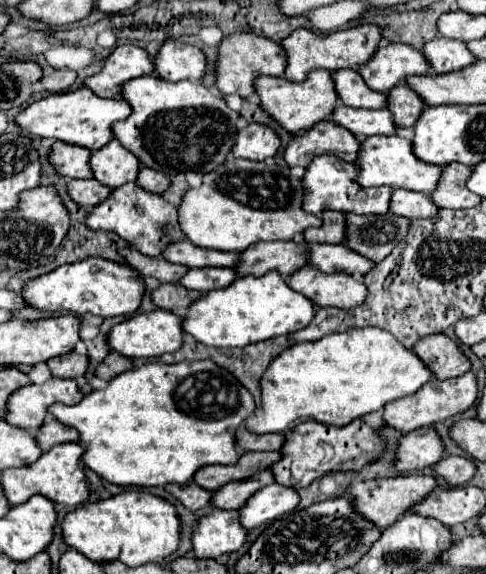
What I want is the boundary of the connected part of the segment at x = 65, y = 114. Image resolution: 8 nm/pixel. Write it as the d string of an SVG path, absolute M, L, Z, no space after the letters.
M84 86L74 92L50 94L42 100L32 102L26 110L22 110L16 116L16 124L32 136L56 138L56 140L64 140L68 144L98 150L98 148L106 146L108 140L112 140L112 124L128 118L130 112L132 110L130 110L128 102L124 102L124 98L100 98Z

